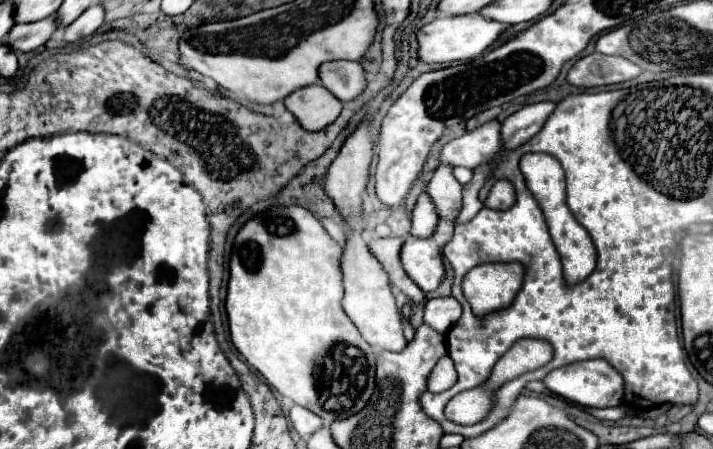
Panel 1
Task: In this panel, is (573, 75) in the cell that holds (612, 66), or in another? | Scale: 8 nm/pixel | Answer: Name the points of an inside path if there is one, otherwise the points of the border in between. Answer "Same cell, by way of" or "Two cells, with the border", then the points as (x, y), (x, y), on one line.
Same cell, by way of (590, 60)

